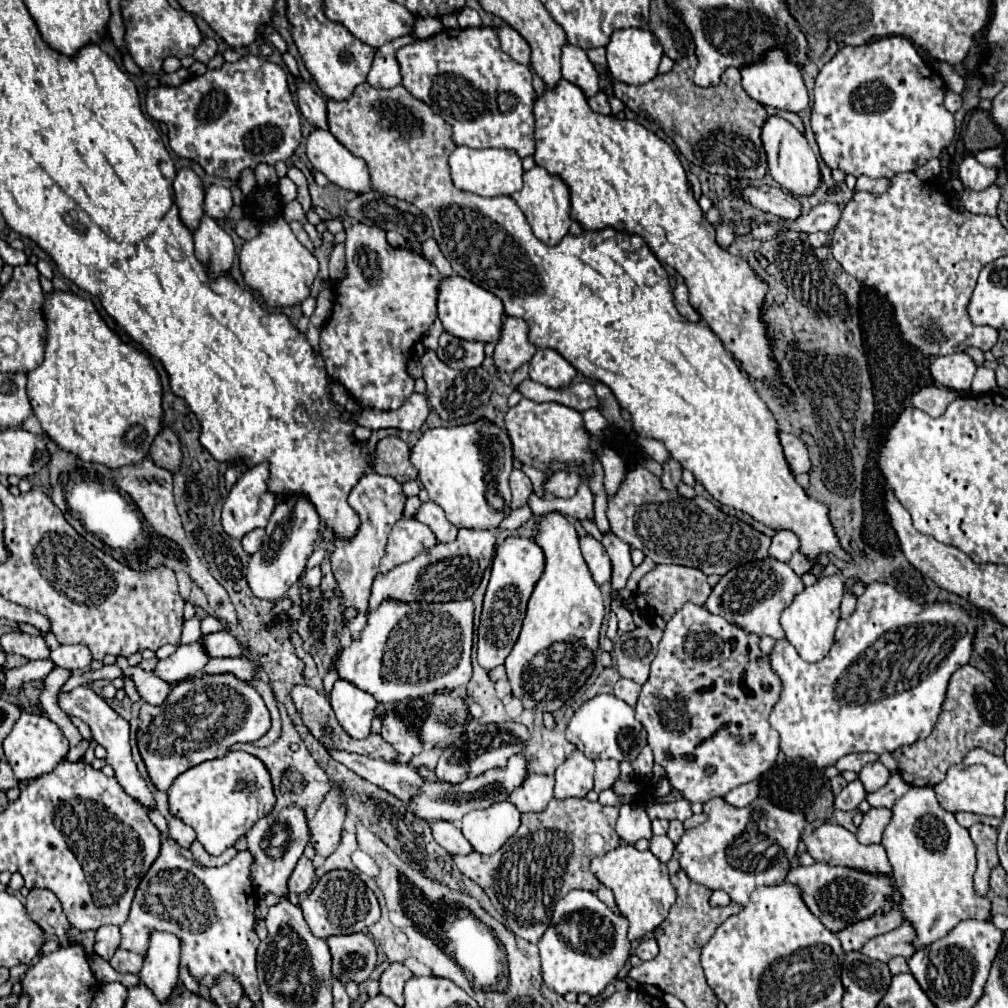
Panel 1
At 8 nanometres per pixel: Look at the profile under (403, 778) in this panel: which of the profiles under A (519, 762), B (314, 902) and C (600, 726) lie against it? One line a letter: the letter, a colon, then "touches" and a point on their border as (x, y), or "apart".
A: touches (416, 792)
B: apart
C: apart

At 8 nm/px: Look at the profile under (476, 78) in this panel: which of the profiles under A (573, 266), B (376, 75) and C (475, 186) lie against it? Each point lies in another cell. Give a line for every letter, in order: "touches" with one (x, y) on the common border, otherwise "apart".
A: touches (432, 111)
B: touches (397, 61)
C: touches (491, 147)

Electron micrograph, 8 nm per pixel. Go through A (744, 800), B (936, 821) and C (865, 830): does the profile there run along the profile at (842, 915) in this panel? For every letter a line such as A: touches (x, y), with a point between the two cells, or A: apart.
A: apart
B: touches (893, 883)
C: apart

